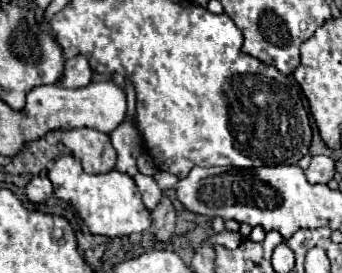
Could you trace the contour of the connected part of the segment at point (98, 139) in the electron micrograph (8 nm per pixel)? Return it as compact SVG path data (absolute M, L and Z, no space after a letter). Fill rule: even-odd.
M70 129L70 131L54 131L58 141L62 141L74 157L82 161L82 167L90 175L102 175L114 169L116 151L106 133L94 129Z

